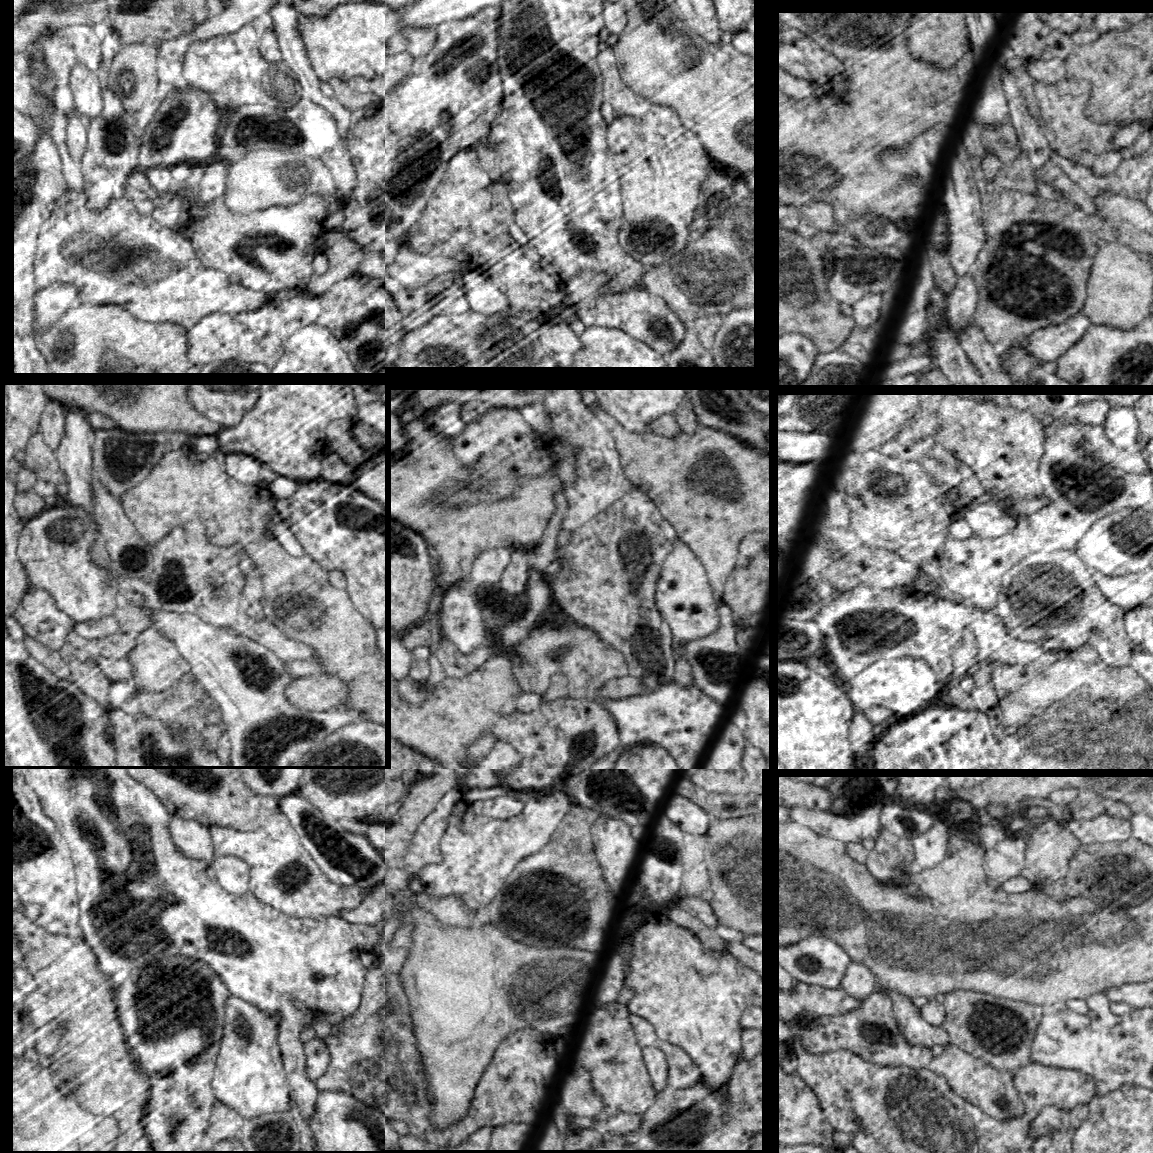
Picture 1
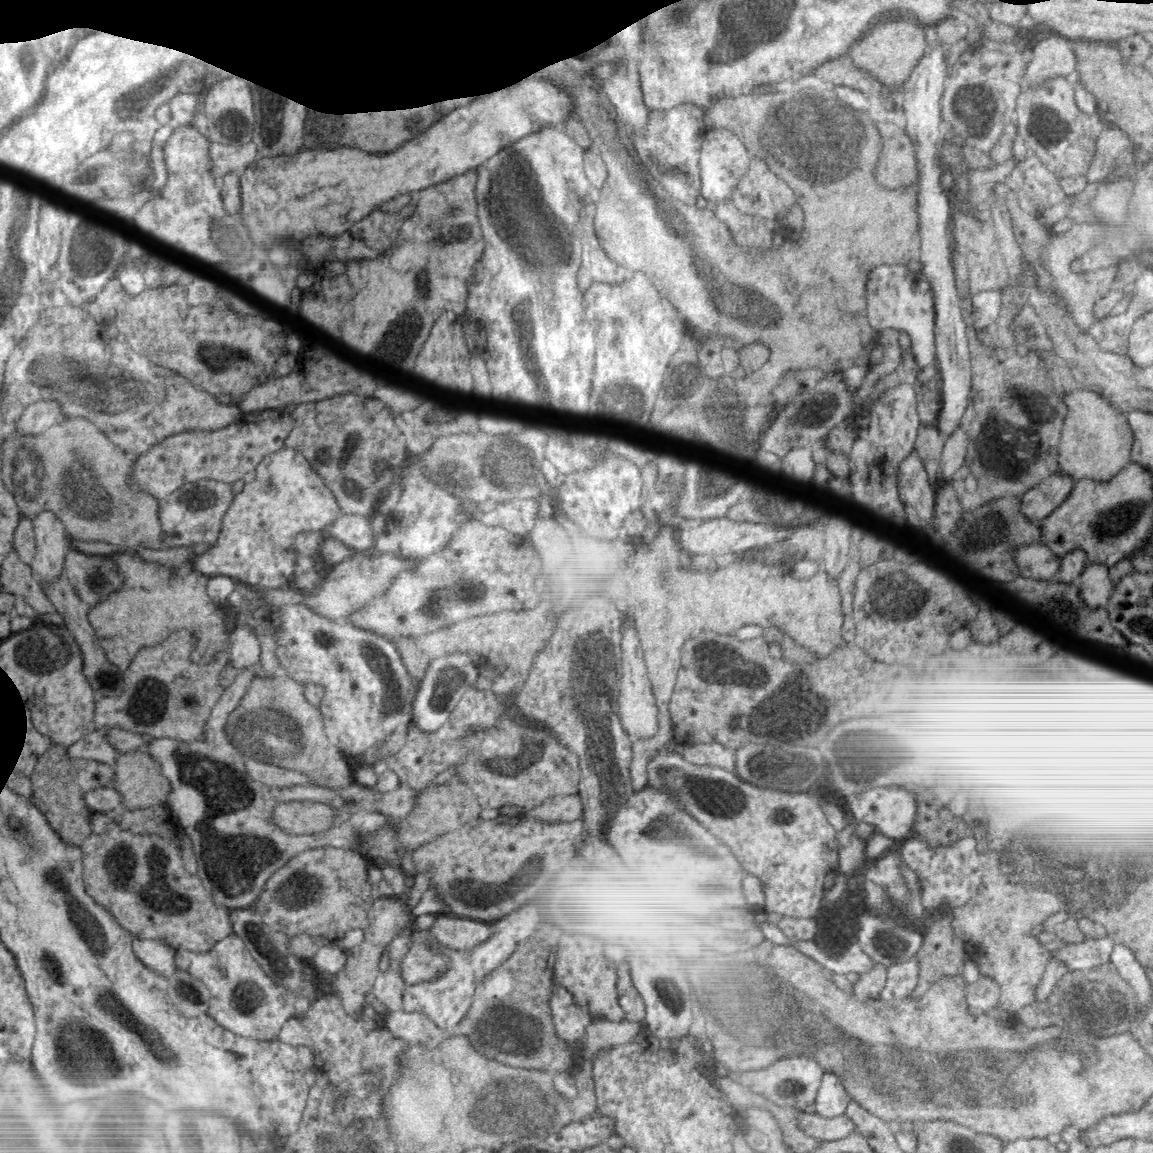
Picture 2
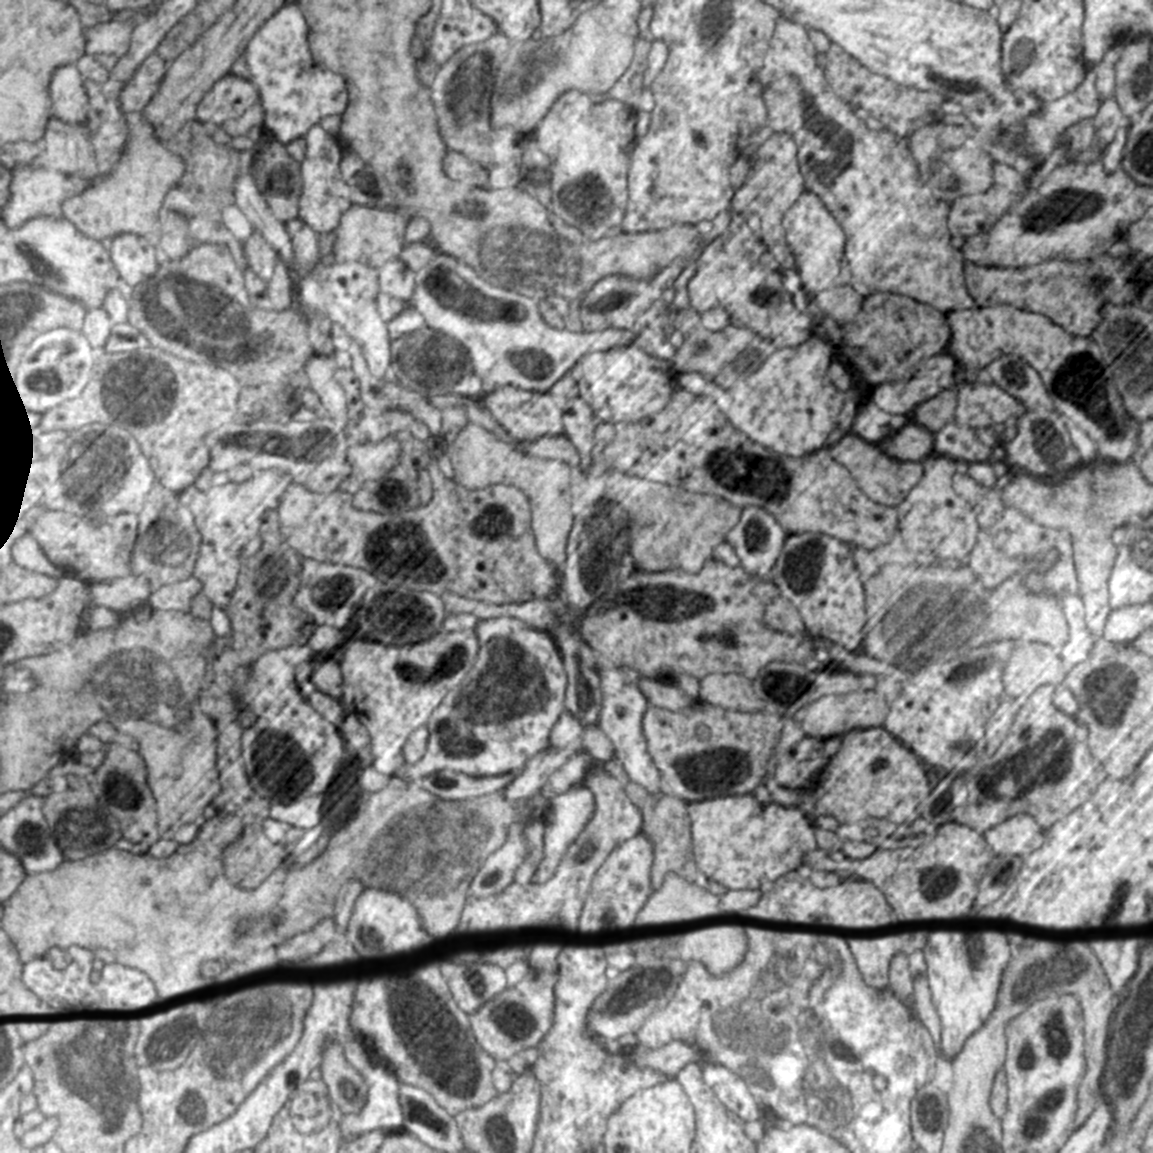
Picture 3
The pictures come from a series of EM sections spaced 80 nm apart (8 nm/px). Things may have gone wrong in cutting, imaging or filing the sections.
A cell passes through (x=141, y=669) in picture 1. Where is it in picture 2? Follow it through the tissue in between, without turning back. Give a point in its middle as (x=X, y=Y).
(x=139, y=779)

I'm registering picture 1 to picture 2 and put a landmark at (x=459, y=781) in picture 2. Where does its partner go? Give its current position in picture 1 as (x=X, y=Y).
(x=502, y=664)

